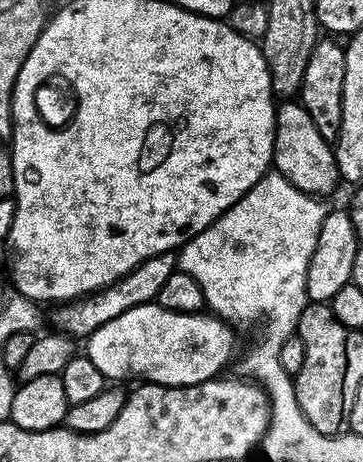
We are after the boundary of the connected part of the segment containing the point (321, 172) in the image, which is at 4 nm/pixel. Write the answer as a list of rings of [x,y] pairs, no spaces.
[[[287,99],[275,110],[275,142],[271,156],[274,172],[280,173],[293,187],[305,191],[311,197],[327,199],[341,185],[337,159],[332,142],[326,141],[317,131],[309,111],[298,100]]]

